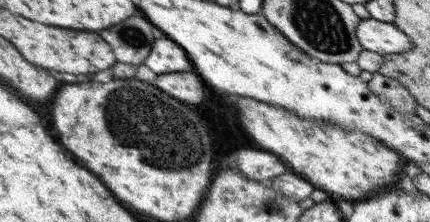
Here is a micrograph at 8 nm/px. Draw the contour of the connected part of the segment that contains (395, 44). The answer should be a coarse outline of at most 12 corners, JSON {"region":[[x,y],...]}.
{"region":[[360,19],[354,33],[363,49],[381,56],[412,48],[392,22]]}

